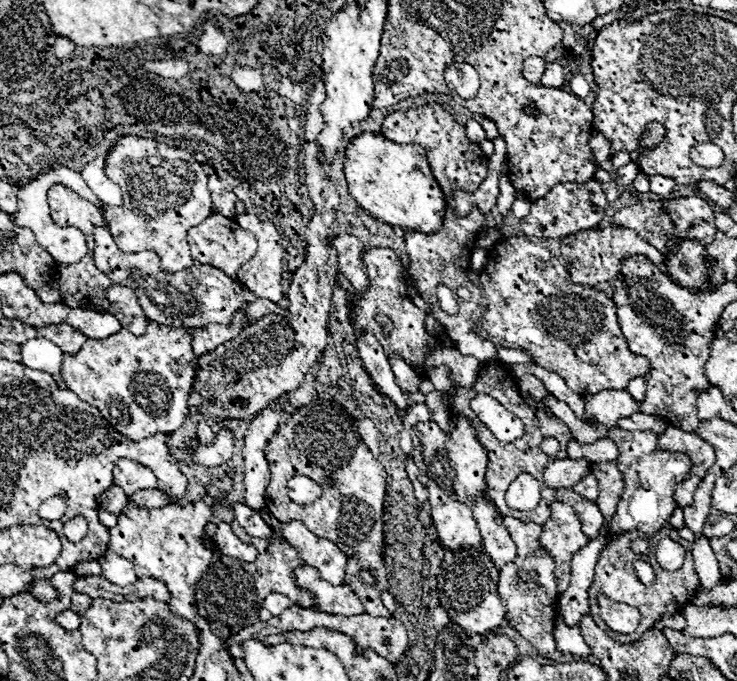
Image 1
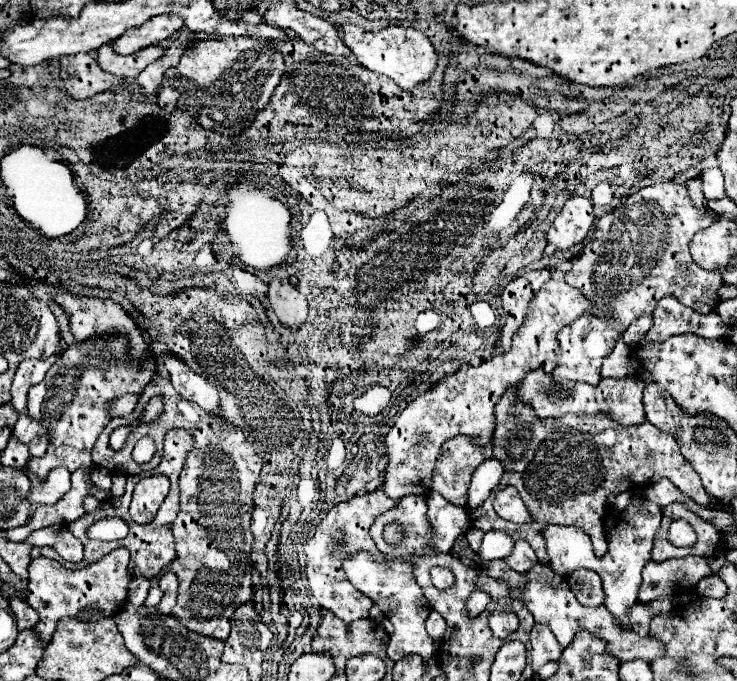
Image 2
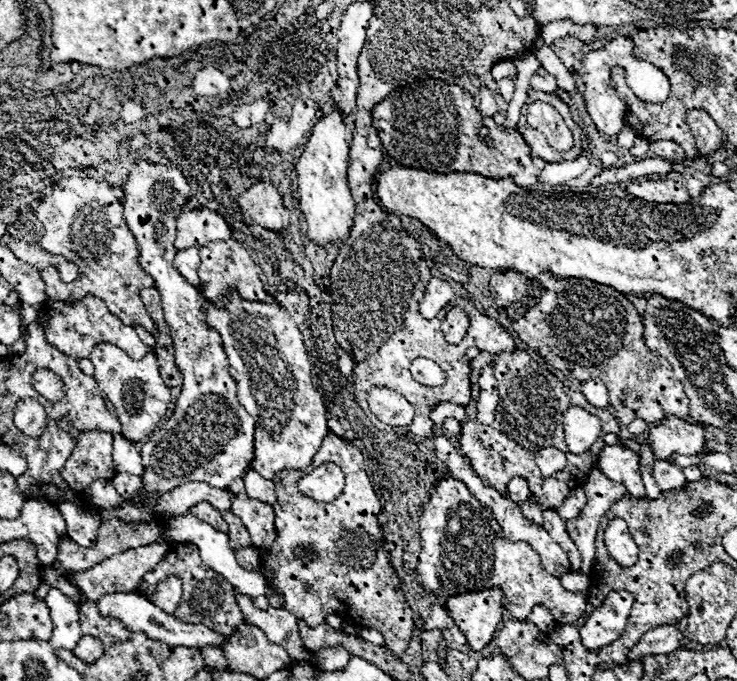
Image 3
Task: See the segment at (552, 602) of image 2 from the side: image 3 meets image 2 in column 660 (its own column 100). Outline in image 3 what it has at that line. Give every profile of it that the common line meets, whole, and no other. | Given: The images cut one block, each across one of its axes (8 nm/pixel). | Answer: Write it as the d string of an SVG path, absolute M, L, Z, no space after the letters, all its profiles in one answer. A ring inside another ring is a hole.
M82 636L80 642L78 642L78 646L76 646L72 652L74 652L74 656L80 658L84 664L94 664L94 662L104 654L102 642L98 642L98 640L90 638L90 636Z

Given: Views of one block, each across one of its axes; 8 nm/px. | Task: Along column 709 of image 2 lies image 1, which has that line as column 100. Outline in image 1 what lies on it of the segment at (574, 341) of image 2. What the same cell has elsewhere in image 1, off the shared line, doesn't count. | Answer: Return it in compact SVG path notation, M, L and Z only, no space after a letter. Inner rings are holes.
M54 184L48 190L48 204L54 222L58 222L60 226L76 226L84 232L88 242L92 242L92 232L96 226L106 226L102 210L96 204L84 200L62 184ZM90 250L80 262L58 267L58 275L60 298L66 306L94 310L100 314L110 312L106 290L114 282L94 266Z

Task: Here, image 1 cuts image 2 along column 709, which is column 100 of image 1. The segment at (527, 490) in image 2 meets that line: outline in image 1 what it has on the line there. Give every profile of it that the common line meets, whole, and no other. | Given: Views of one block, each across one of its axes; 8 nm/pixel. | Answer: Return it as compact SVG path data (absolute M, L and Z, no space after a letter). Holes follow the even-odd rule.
M110 486L106 492L102 492L98 498L98 506L100 508L106 508L106 510L110 510L112 514L116 514L116 516L120 516L120 512L122 512L122 504L126 504L126 494L124 494L124 490L120 488L120 486Z

